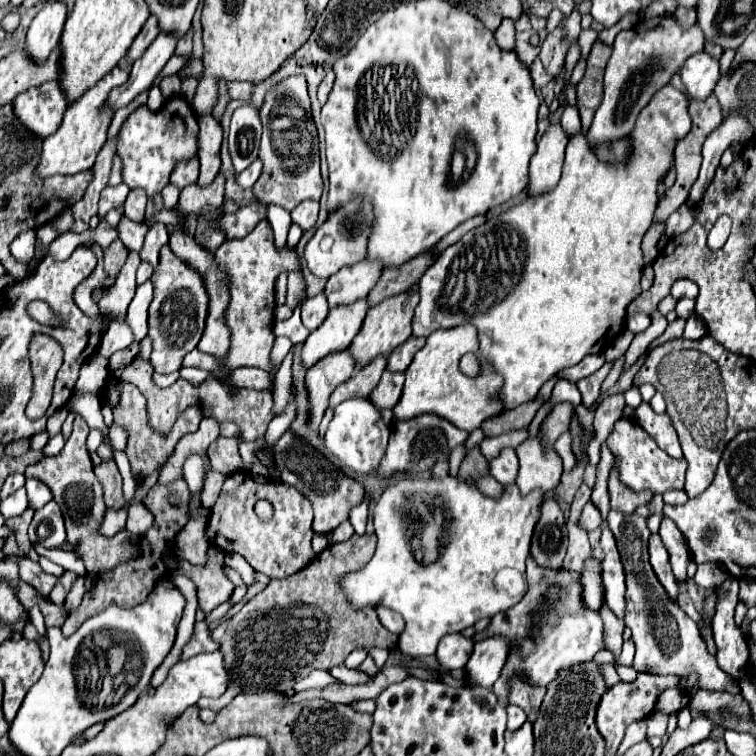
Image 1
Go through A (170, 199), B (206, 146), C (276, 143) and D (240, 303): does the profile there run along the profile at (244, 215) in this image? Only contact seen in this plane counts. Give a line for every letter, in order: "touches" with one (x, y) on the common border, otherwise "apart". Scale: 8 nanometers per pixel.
A: apart
B: apart
C: touches (260, 200)
D: touches (248, 232)

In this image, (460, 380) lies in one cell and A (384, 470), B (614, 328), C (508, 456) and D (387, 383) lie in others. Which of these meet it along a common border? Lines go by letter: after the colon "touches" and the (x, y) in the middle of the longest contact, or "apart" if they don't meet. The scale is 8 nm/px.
A: touches (439, 416)
B: touches (480, 353)
C: apart
D: touches (402, 391)

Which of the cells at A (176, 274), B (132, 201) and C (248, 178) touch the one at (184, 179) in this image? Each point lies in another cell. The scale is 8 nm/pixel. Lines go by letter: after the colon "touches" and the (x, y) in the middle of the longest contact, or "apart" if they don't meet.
A: apart
B: apart
C: apart

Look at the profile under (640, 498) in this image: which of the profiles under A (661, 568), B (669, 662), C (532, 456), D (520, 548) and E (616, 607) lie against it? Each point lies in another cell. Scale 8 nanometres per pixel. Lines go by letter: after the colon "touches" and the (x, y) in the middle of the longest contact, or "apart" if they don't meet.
A: apart
B: touches (621, 511)
C: apart
D: apart
E: apart

